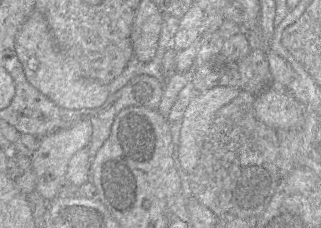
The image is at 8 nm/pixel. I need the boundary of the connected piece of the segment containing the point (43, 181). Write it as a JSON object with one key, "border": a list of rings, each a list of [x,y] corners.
{"border":[[[82,120],[70,128],[58,130],[39,139],[37,149],[30,158],[33,169],[37,174],[36,190],[48,202],[58,196],[60,188],[66,183],[66,173],[70,159],[76,152],[89,145],[92,132],[91,122]]]}

